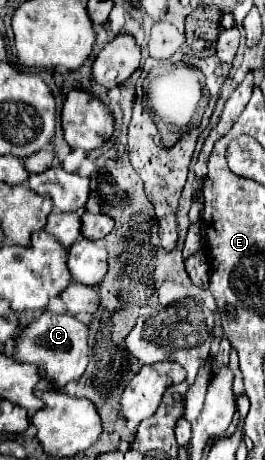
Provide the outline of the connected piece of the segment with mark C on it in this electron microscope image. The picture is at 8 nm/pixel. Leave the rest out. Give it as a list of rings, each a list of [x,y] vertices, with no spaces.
[[[45,311],[35,323],[21,331],[21,339],[17,341],[17,361],[33,363],[41,369],[43,377],[53,385],[67,385],[69,381],[77,381],[89,363],[89,347],[87,347],[89,327],[77,321],[73,315],[53,315]]]

